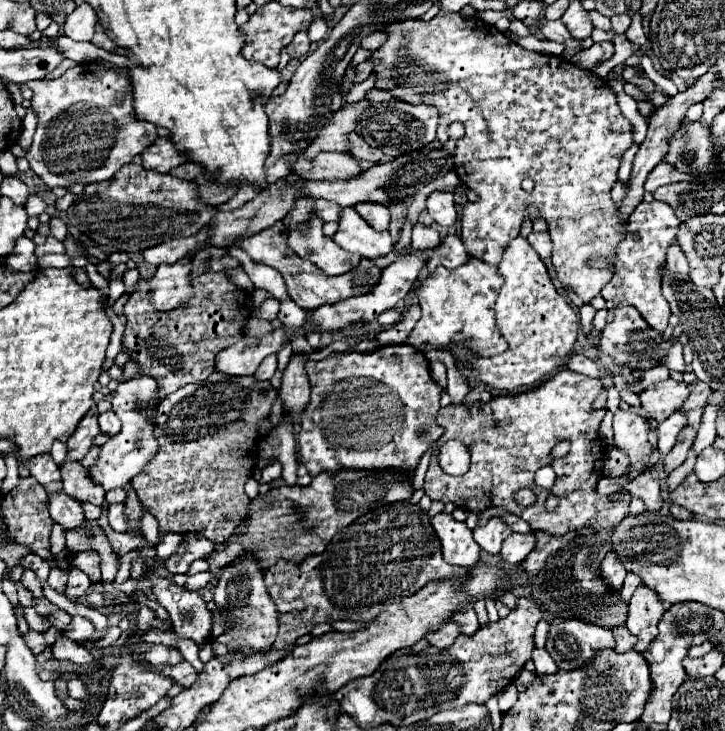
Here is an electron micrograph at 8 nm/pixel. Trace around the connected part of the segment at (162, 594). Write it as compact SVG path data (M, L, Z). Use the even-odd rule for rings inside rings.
M157 579L153 585L155 599L169 611L173 631L181 639L193 639L203 647L211 637L211 613L203 597L195 591L175 585L171 579Z

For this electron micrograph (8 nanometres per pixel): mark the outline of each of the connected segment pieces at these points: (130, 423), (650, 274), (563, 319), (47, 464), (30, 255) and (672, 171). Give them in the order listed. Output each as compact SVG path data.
M137 375L127 383L119 383L113 395L113 411L118 415L122 422L121 433L115 439L109 439L101 451L99 457L95 461L93 467L89 467L89 477L93 479L93 483L101 485L105 491L111 491L115 487L125 487L137 473L141 473L151 457L159 451L157 439L153 437L153 419L155 415L147 415L145 411L139 411L137 407L141 403L151 403L153 395L157 393L157 381L145 375Z
M641 201L637 209L629 217L629 231L625 239L621 241L621 247L617 247L617 259L615 259L615 269L617 273L613 279L603 287L601 295L609 303L621 303L627 301L635 309L639 309L641 317L653 327L655 331L665 331L671 309L669 303L661 295L661 267L665 265L665 251L667 247L675 241L677 237L677 227L683 221L675 217L673 209L661 201L651 201L645 203Z
M515 237L507 245L503 261L499 263L499 271L505 279L505 285L499 291L495 311L499 331L505 335L509 349L495 359L483 359L471 353L467 353L465 359L473 375L477 375L481 383L489 385L491 389L517 391L525 387L535 387L567 363L581 329L579 315L555 291L543 261L533 251L533 247L529 247L527 239Z
M49 453L33 457L29 461L29 471L31 471L31 477L35 477L37 483L41 483L47 489L47 493L63 491L59 467L53 463L53 459L51 459Z
M25 236L18 238L12 253L7 256L7 266L17 271L37 271L35 247L32 239Z
M661 161L661 163L649 173L649 177L647 177L647 181L645 181L645 191L653 193L657 187L669 185L669 183L677 183L677 181L691 181L691 183L695 183L695 181L691 179L691 175L679 173L675 167L671 167L669 163Z

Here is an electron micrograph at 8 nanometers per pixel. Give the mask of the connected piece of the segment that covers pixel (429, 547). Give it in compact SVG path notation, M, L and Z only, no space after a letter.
M413 503L409 509L399 509L399 513L385 513L381 519L373 519L367 523L351 523L341 533L333 537L327 549L321 555L311 555L303 563L293 561L279 561L265 573L267 591L277 605L279 613L279 633L273 649L289 649L295 645L297 637L311 633L311 629L319 623L333 623L333 621L373 621L381 607L389 603L399 603L401 599L417 593L429 581L445 579L445 577L461 577L467 569L453 567L443 561L441 543L435 537L427 511Z

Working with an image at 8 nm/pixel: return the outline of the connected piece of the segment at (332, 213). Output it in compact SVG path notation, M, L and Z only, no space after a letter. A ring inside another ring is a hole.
M325 199L315 201L315 215L319 215L323 221L337 221L341 217L341 205Z

